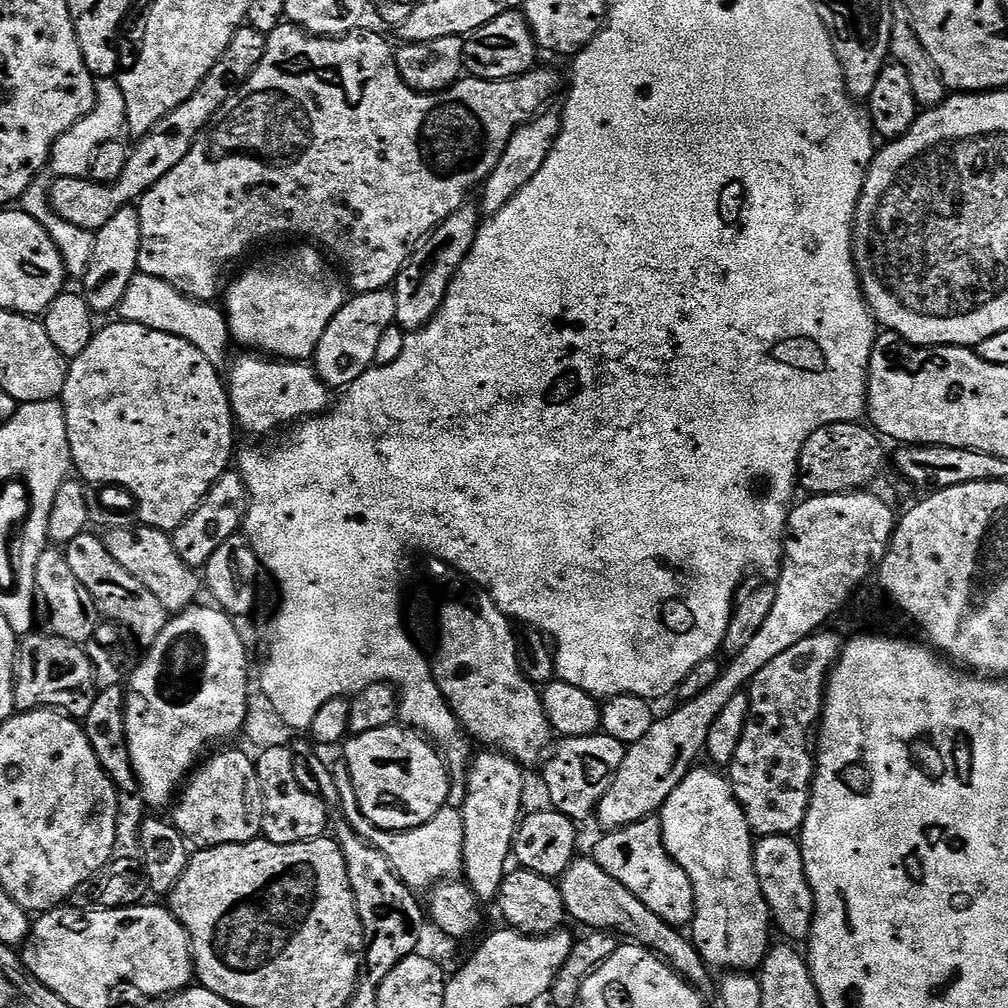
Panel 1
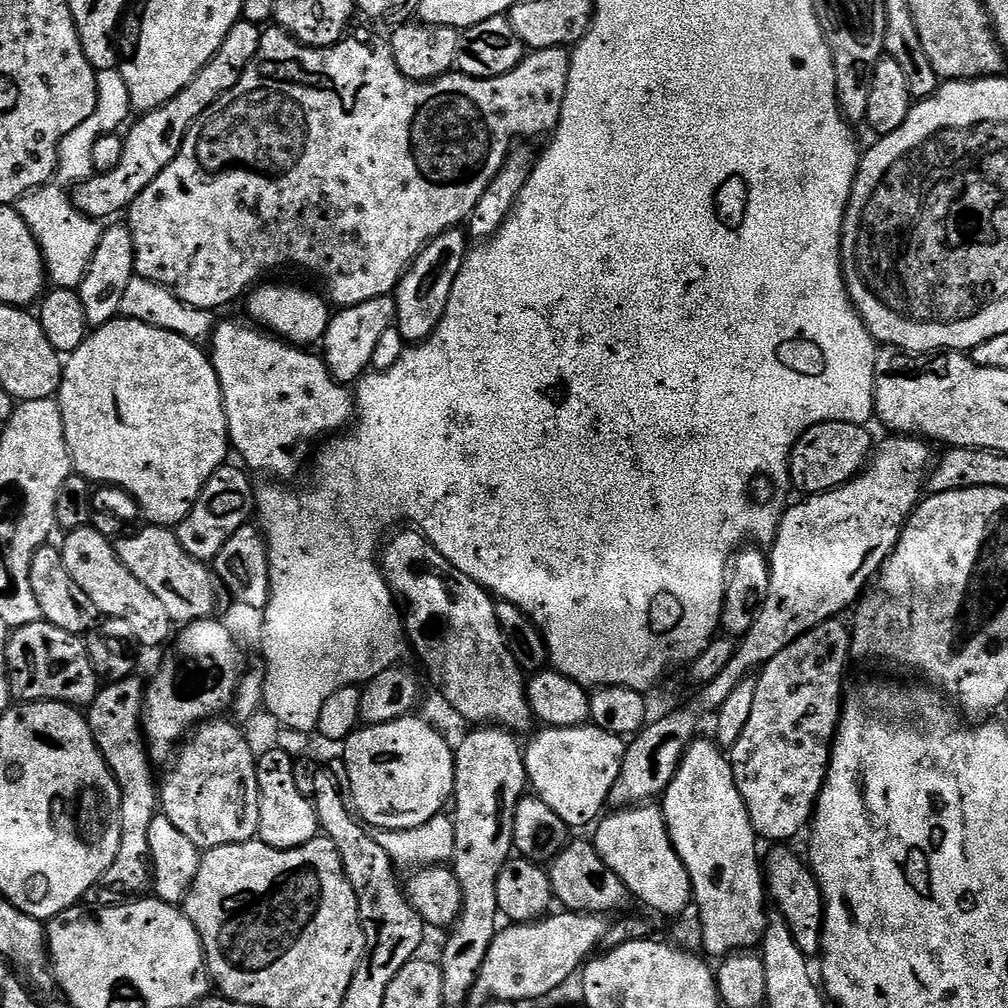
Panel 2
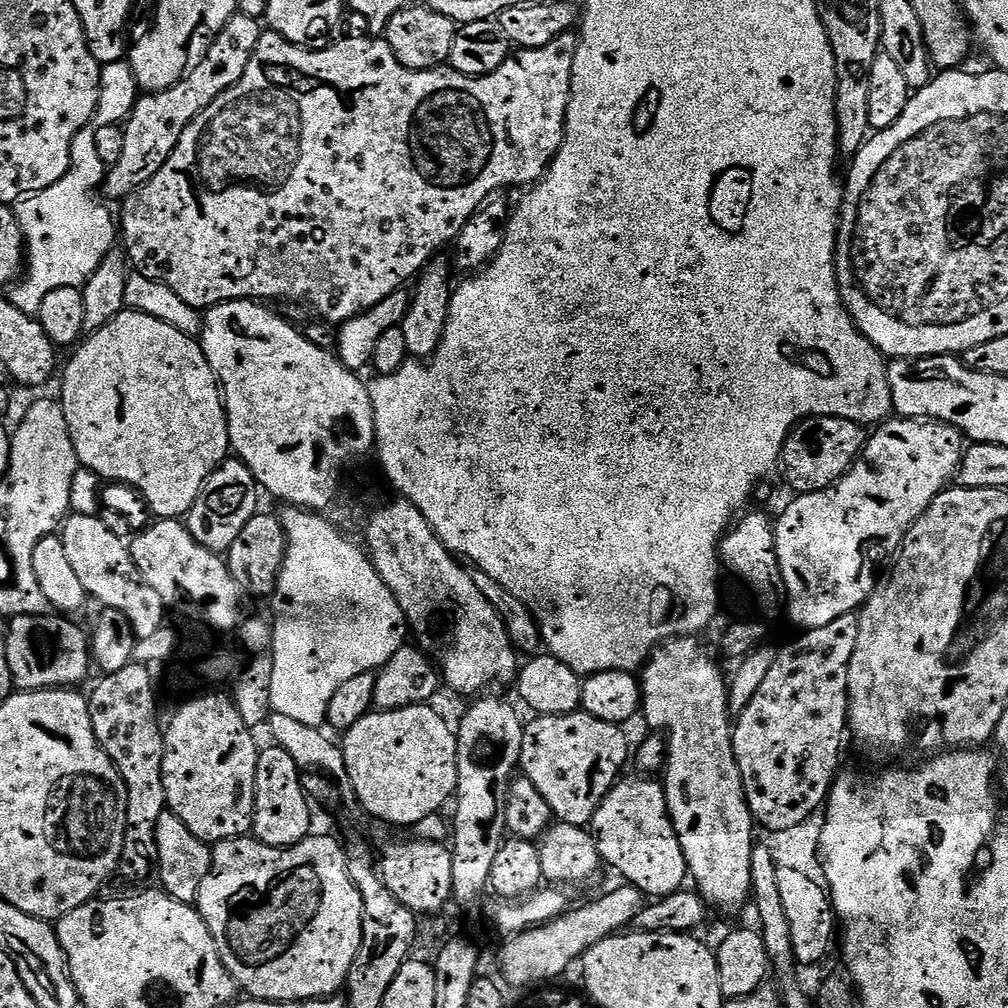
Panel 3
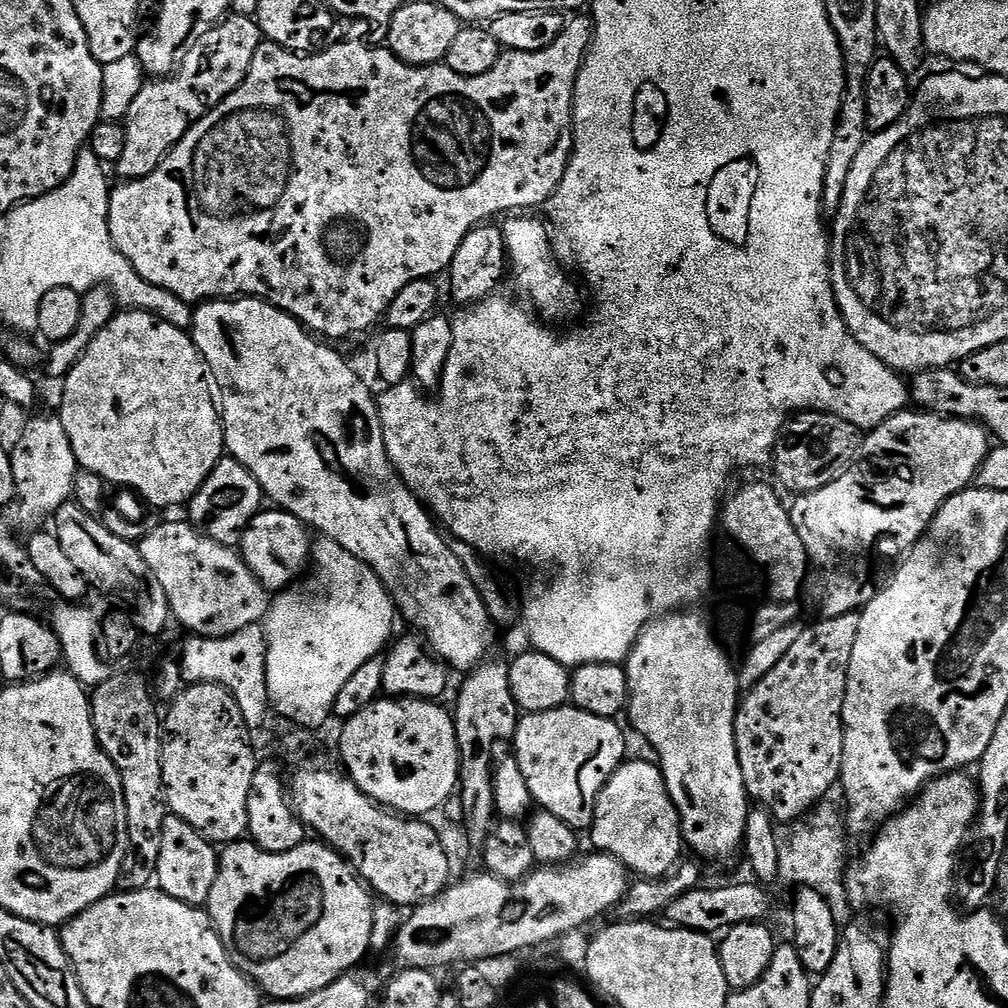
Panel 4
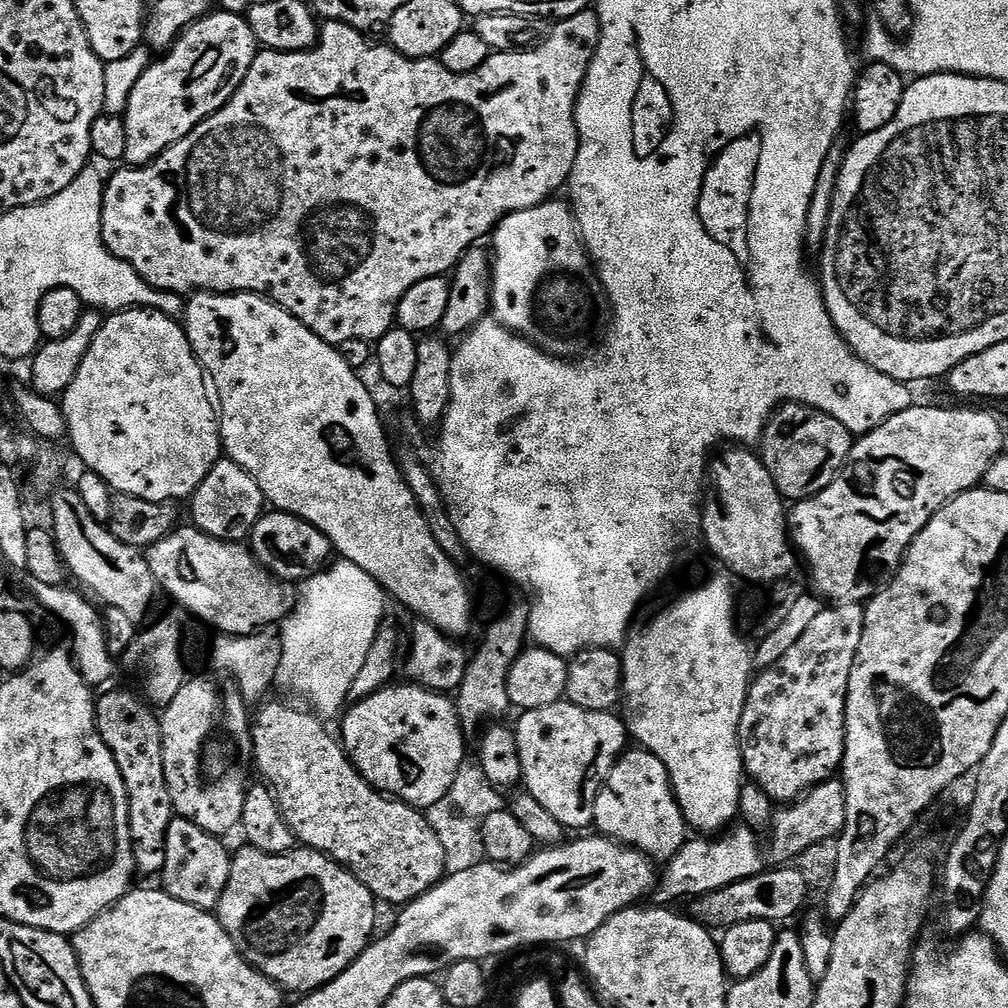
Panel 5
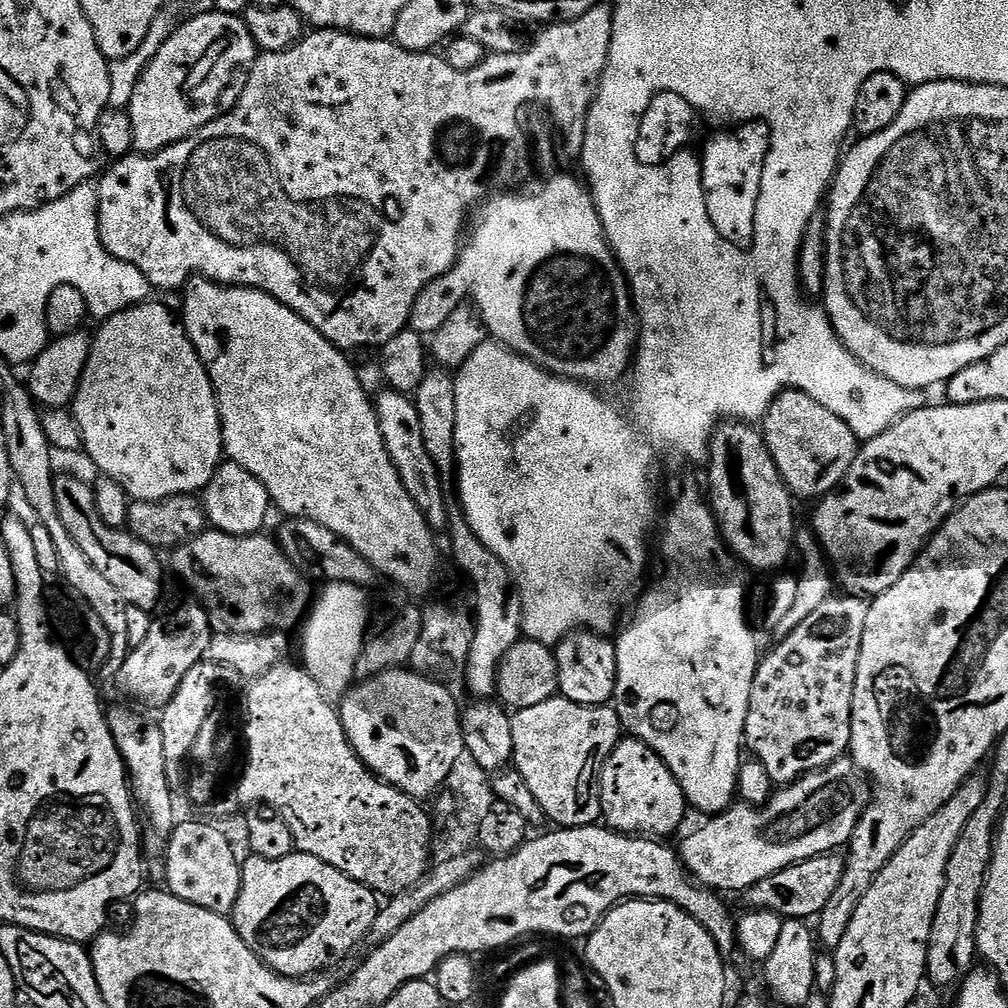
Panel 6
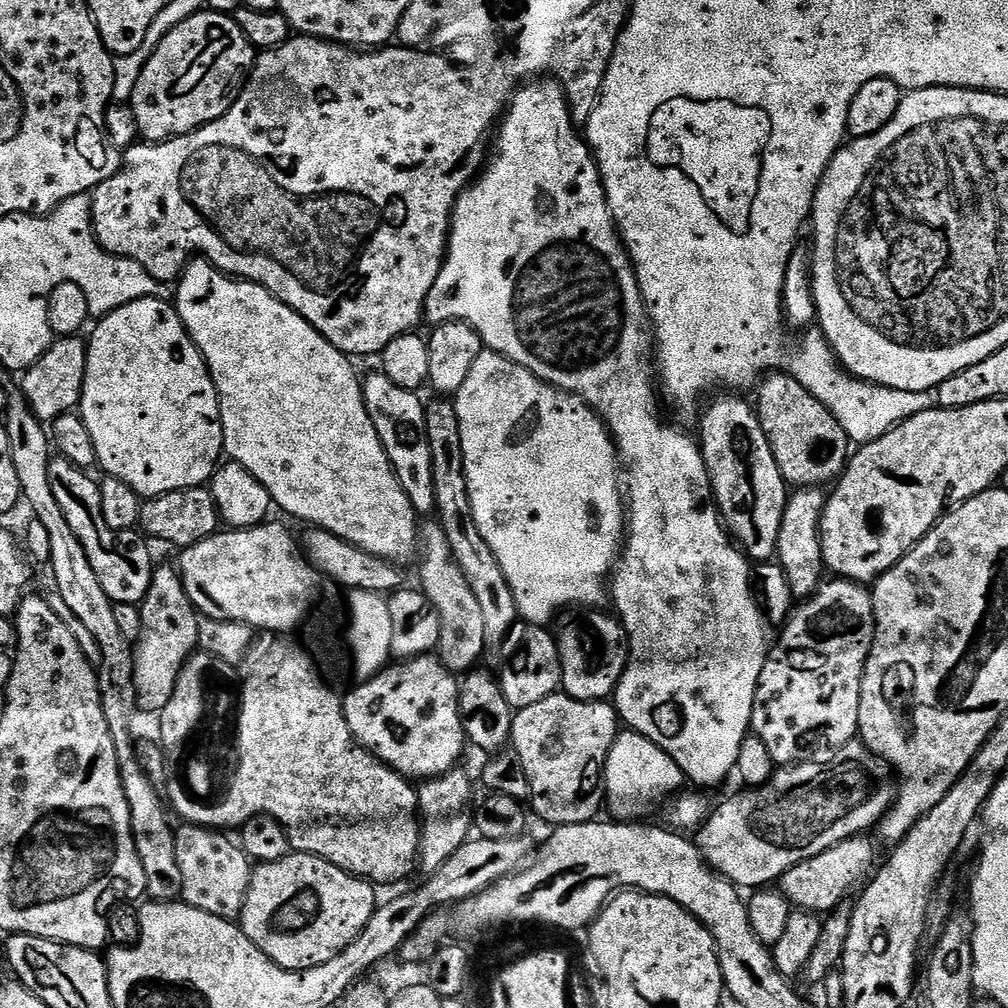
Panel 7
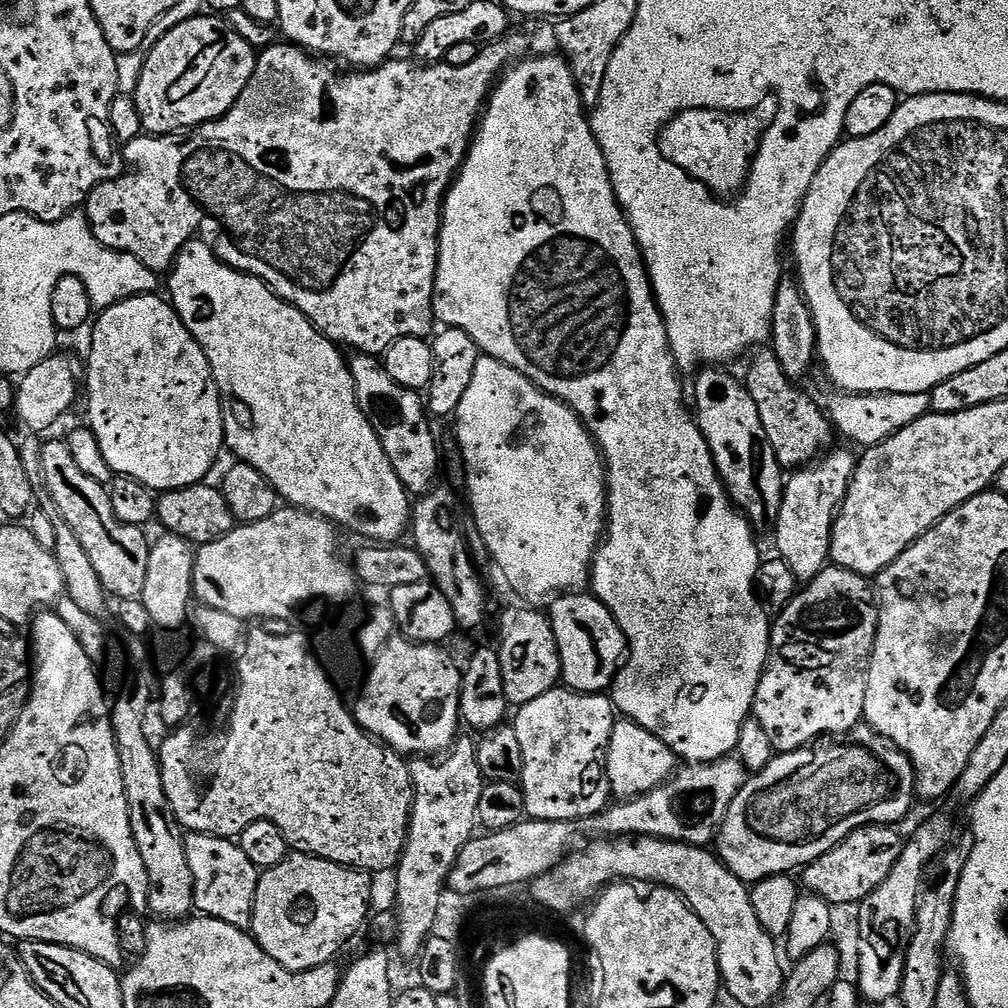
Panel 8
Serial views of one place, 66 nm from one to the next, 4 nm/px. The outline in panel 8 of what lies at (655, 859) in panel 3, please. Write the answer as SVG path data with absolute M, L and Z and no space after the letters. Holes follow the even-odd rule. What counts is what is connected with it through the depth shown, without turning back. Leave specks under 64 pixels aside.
M620 718L612 727L606 763L611 795L616 798L631 798L646 794L672 779L678 768L678 757L672 753L670 746L666 746L666 742L662 742L662 738L654 738L650 730L638 726L630 719Z

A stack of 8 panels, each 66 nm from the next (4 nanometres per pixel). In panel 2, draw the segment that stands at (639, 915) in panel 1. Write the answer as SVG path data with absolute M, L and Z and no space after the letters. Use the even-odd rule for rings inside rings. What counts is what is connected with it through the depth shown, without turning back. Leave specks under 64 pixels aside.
M569 839L564 848L550 861L547 873L552 883L553 897L559 903L561 900L564 903L561 905L570 912L609 914L608 912L622 907L630 900L627 886L620 881L618 874L614 874L614 870L610 870L610 866L606 866L591 839Z

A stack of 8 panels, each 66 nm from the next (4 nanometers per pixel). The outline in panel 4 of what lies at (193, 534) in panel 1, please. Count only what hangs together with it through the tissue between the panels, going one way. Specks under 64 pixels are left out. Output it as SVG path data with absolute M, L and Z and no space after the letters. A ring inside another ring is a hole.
M221 458L214 466L212 473L202 482L202 486L194 493L187 505L187 519L197 532L219 544L236 546L240 543L240 535L248 529L248 523L261 511L266 497L260 483L236 460Z

